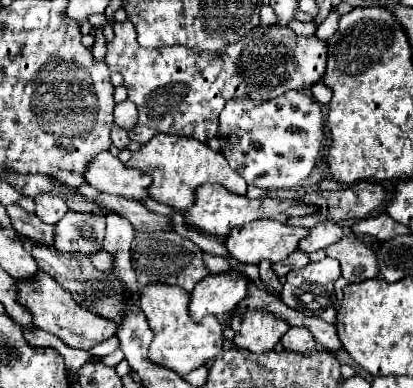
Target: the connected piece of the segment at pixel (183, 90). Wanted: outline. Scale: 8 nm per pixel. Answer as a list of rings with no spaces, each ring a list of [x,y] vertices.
[[[131,21],[115,23],[113,29],[115,29],[115,39],[107,43],[105,63],[109,65],[111,71],[123,75],[125,87],[129,89],[129,101],[133,101],[139,109],[139,121],[135,129],[127,131],[129,139],[137,143],[147,143],[157,133],[185,135],[185,137],[199,139],[201,143],[207,143],[209,139],[217,137],[219,113],[223,111],[227,101],[231,99],[269,101],[291,89],[299,91],[299,89],[313,87],[323,79],[325,65],[327,65],[327,43],[323,39],[315,35],[301,37],[295,35],[289,27],[279,27],[279,25],[257,25],[237,43],[227,45],[223,53],[193,51],[181,45],[175,45],[173,49],[159,49],[159,51],[141,49],[141,45],[137,45],[137,33]]]

